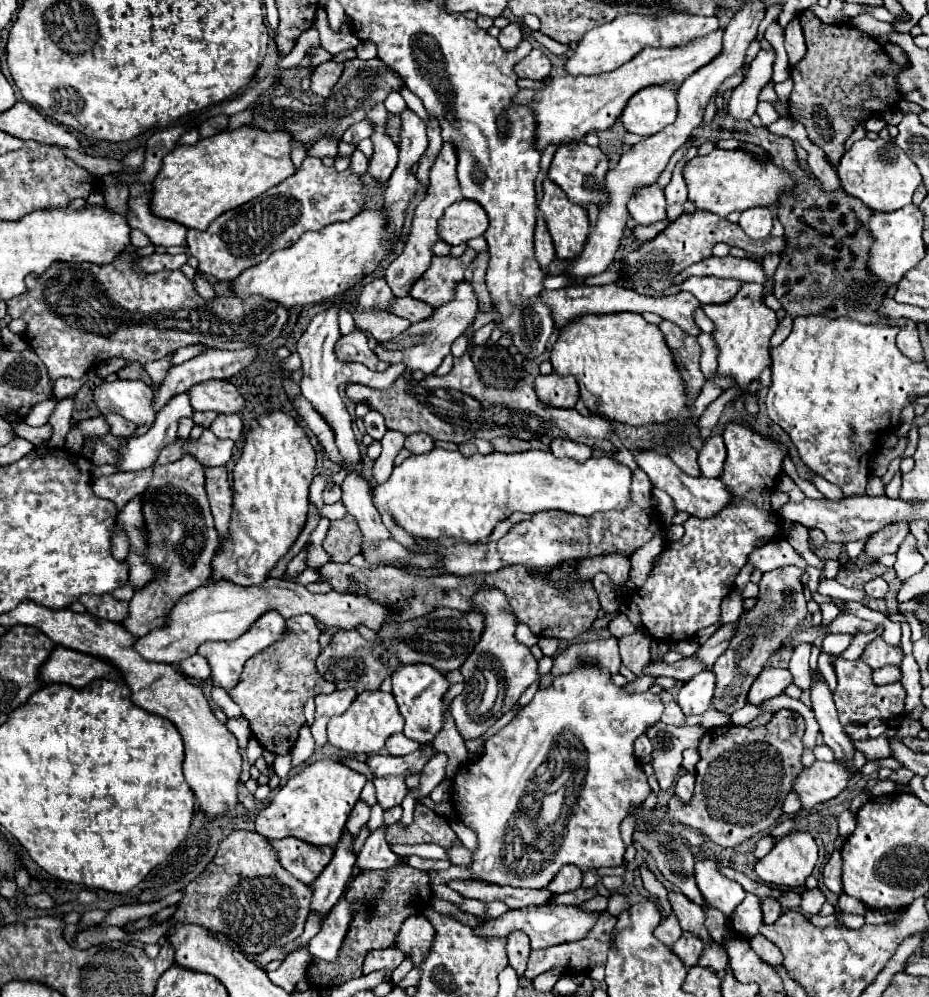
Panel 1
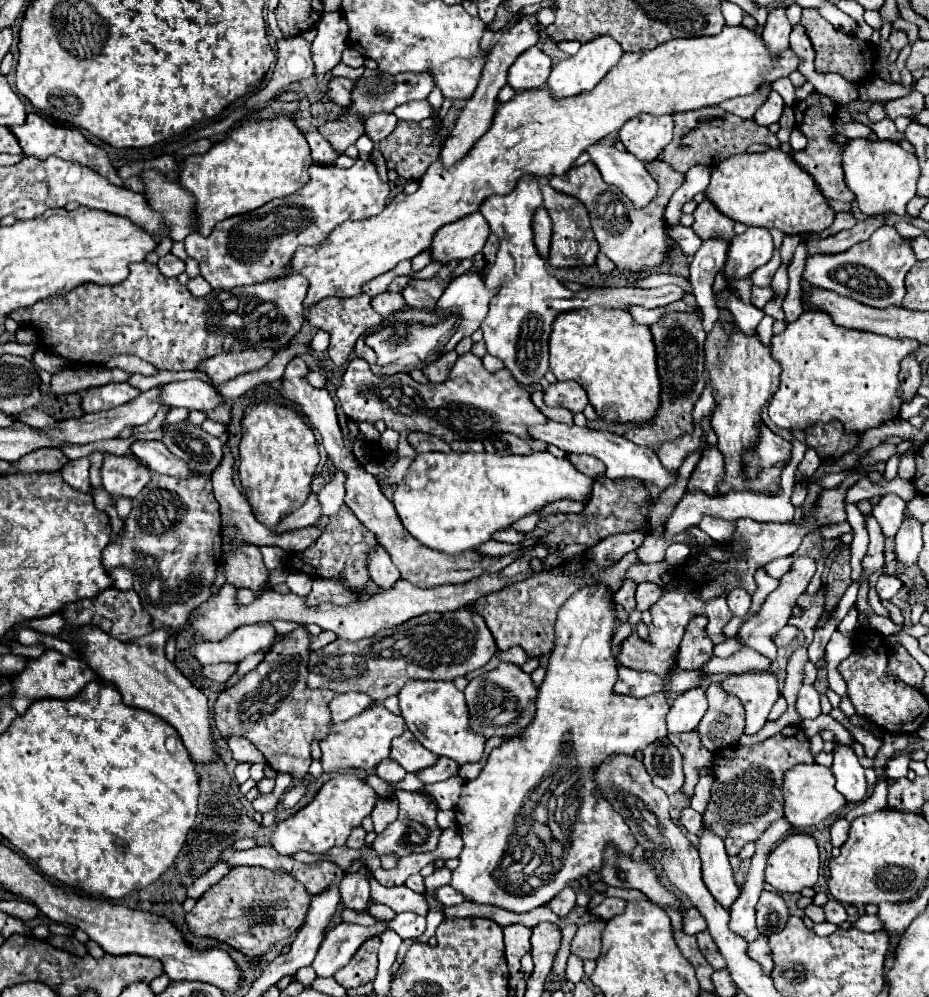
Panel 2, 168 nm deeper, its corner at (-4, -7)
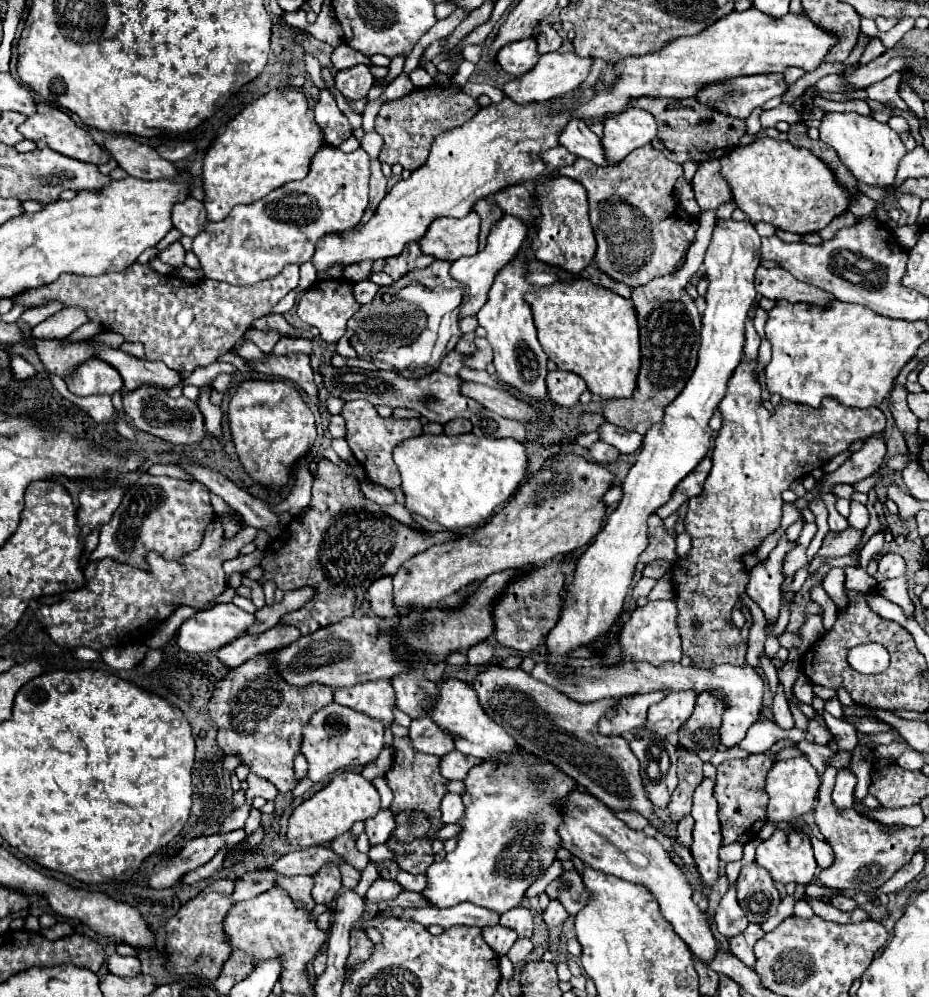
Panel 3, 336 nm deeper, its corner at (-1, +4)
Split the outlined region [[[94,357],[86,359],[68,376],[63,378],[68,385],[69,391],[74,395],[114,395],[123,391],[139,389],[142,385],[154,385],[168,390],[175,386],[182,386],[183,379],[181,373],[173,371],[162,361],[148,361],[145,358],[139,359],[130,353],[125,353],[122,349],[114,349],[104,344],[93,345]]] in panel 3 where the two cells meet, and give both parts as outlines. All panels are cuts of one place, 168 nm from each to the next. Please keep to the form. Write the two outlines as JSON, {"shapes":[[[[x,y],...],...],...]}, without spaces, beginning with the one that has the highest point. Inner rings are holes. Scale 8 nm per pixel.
{"shapes":[[[[104,344],[93,345],[94,356],[112,365],[120,373],[124,384],[123,391],[139,389],[142,385],[154,385],[168,390],[182,386],[181,373],[173,371],[162,361],[139,359],[122,349],[114,349]]],[[[94,356],[86,359],[68,376],[63,378],[74,395],[114,395],[123,392],[124,384],[120,373],[112,365]]]]}

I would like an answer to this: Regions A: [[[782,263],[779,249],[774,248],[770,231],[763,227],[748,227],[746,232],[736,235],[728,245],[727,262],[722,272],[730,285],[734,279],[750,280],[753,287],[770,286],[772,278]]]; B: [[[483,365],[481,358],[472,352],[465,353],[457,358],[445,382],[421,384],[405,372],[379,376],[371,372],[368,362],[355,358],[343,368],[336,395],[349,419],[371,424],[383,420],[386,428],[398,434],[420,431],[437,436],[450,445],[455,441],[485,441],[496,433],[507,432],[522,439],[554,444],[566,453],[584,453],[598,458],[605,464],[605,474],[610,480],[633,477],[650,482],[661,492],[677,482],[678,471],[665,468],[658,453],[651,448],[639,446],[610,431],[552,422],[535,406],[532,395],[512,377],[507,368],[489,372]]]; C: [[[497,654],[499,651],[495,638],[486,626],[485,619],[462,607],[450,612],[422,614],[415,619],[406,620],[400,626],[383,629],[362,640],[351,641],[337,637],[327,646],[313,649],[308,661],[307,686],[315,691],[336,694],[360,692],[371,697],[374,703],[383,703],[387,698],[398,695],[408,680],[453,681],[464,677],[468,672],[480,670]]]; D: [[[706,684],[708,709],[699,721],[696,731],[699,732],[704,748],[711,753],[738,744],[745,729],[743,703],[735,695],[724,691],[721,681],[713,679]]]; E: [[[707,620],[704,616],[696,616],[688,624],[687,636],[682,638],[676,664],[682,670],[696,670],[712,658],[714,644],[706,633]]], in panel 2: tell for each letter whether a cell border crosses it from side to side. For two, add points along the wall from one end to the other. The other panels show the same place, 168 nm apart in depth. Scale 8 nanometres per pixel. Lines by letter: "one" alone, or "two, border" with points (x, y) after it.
A: two, border (775, 249), (770, 258), (749, 275), (749, 279)
B: two, border (549, 420), (547, 423), (535, 424), (527, 430), (534, 438)
C: one
D: one
E: one

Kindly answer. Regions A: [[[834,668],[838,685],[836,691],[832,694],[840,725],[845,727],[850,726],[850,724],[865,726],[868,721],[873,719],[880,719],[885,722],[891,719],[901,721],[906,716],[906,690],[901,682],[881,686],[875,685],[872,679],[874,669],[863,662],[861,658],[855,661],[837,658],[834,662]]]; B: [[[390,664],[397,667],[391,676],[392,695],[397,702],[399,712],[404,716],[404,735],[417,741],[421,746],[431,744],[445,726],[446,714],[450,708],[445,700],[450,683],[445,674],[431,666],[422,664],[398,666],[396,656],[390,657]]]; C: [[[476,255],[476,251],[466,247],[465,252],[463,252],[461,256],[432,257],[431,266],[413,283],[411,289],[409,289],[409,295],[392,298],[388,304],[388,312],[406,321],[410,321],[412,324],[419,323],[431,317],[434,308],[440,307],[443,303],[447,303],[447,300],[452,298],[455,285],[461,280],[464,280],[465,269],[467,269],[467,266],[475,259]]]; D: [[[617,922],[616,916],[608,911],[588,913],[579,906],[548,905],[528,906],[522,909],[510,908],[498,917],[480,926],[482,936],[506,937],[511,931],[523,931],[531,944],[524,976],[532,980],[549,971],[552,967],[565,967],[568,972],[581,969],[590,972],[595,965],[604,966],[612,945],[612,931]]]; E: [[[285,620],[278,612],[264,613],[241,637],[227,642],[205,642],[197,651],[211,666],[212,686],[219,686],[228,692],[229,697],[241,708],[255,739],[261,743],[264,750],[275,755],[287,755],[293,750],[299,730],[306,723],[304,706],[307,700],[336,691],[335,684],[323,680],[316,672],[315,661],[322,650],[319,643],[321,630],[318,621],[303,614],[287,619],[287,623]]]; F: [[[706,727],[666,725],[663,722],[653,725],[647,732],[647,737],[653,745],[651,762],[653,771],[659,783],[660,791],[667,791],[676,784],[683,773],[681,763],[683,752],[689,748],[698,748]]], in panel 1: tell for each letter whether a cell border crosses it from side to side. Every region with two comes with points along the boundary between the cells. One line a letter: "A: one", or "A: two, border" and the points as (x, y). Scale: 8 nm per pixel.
A: one
B: one
C: two, border (409, 296), (422, 301), (434, 307)
D: two, border (598, 913), (591, 928), (581, 938), (561, 941), (547, 948), (532, 950)
E: two, border (285, 623), (285, 631), (281, 637), (254, 654), (243, 665), (238, 681), (228, 692)
F: one

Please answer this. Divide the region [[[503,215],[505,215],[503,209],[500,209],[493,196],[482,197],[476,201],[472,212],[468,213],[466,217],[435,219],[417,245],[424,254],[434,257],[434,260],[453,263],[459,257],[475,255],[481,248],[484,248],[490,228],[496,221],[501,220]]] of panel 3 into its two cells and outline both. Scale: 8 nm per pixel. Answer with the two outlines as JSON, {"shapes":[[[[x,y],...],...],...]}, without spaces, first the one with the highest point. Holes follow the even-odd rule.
{"shapes":[[[[493,196],[482,197],[480,200],[476,201],[475,207],[472,207],[472,211],[480,216],[480,233],[478,236],[479,248],[484,248],[486,246],[487,237],[490,232],[492,225],[496,221],[501,220],[505,213],[500,206],[497,205],[496,200]]],[[[474,211],[461,218],[438,218],[417,245],[434,260],[453,263],[459,257],[472,256],[480,250],[480,231],[480,216]]]]}

